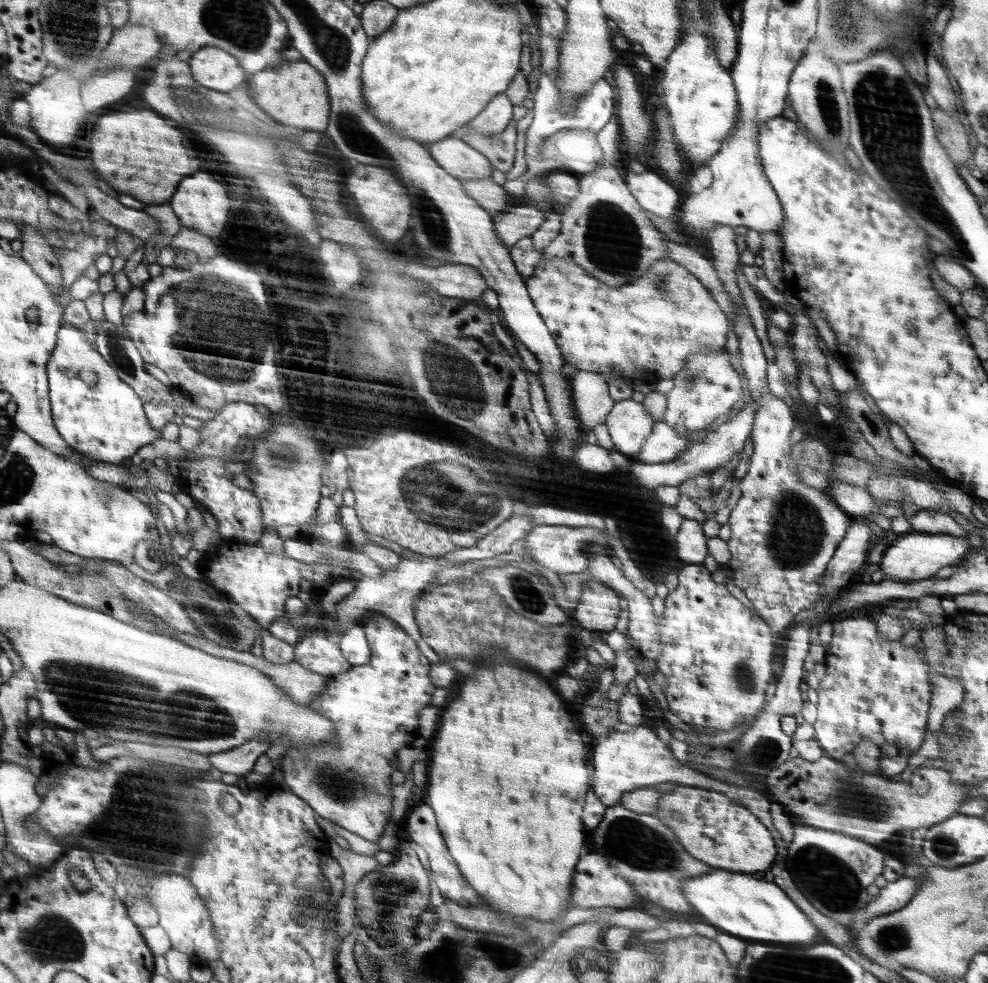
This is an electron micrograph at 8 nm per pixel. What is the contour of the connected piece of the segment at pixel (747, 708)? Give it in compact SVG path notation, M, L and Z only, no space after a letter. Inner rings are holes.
M703 564L686 565L677 571L678 588L664 599L665 610L661 616L665 620L664 624L660 624L660 652L661 656L656 660L657 668L664 674L667 680L667 686L664 690L669 710L678 718L681 718L689 726L708 727L710 732L725 732L732 730L734 727L740 727L746 720L750 720L750 716L754 718L754 714L759 714L762 709L762 700L764 700L764 688L770 684L772 678L772 634L770 627L765 620L760 620L754 611L750 612L746 606L742 606L734 596L728 594L728 590L724 588L724 581L716 584L710 578L710 571L706 570Z

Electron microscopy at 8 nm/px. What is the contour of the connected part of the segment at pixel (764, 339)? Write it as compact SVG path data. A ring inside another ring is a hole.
M740 266L735 269L735 273L740 292L742 293L746 308L748 309L748 314L750 314L751 323L753 324L756 332L756 337L760 340L760 345L762 345L764 355L768 360L767 364L770 364L770 362L775 361L776 352L773 351L774 347L768 338L767 320L763 316L760 301L756 294L756 289L747 281L747 278L742 272Z

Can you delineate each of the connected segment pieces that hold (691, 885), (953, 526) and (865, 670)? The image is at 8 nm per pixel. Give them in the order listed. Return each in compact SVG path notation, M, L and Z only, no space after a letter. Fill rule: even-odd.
M720 870L712 872L712 876L688 878L682 882L682 888L684 896L694 905L695 912L702 916L700 920L708 920L710 925L732 936L804 944L812 944L821 936L816 924L806 917L782 888L772 882Z
M920 510L910 520L912 532L947 534L958 536L959 538L968 538L966 533L948 514L936 510Z
M852 614L852 616L846 616L844 620L840 622L831 622L833 628L832 642L826 647L826 676L822 678L820 682L820 688L818 688L818 706L817 719L813 724L815 730L815 739L818 744L824 750L824 754L830 756L836 760L851 753L858 742L862 740L870 740L874 742L876 746L884 746L884 744L890 744L890 746L896 746L896 748L902 751L903 748L910 748L910 750L918 750L924 742L924 734L926 734L926 722L928 722L928 712L930 710L930 698L932 698L932 679L928 675L929 666L924 664L924 658L918 654L916 648L906 648L902 646L898 640L886 639L884 635L880 635L880 632L876 629L876 623L874 619L865 617L862 614Z

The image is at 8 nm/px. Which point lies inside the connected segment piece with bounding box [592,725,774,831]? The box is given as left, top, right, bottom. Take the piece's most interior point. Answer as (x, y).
(625, 761)

